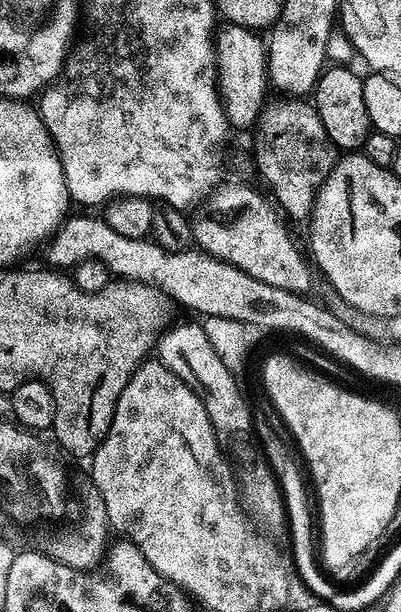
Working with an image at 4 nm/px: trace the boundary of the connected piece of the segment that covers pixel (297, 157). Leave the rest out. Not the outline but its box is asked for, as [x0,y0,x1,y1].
[254,102,340,221]

